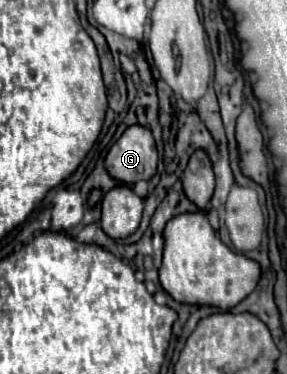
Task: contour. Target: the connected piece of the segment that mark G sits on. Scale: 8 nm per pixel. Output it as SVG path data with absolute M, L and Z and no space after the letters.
M140 124L126 128L120 140L110 148L104 166L112 178L124 184L150 180L158 166L158 152L152 132Z

